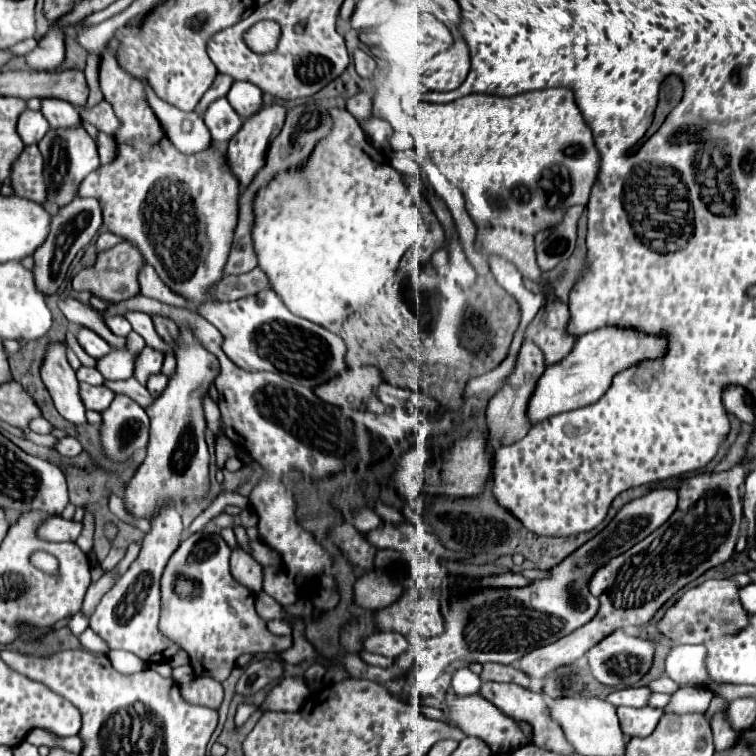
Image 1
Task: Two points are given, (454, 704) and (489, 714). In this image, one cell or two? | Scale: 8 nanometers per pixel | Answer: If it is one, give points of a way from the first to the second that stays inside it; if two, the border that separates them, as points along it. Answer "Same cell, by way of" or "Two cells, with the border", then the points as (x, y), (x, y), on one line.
Same cell, by way of (472, 707)

